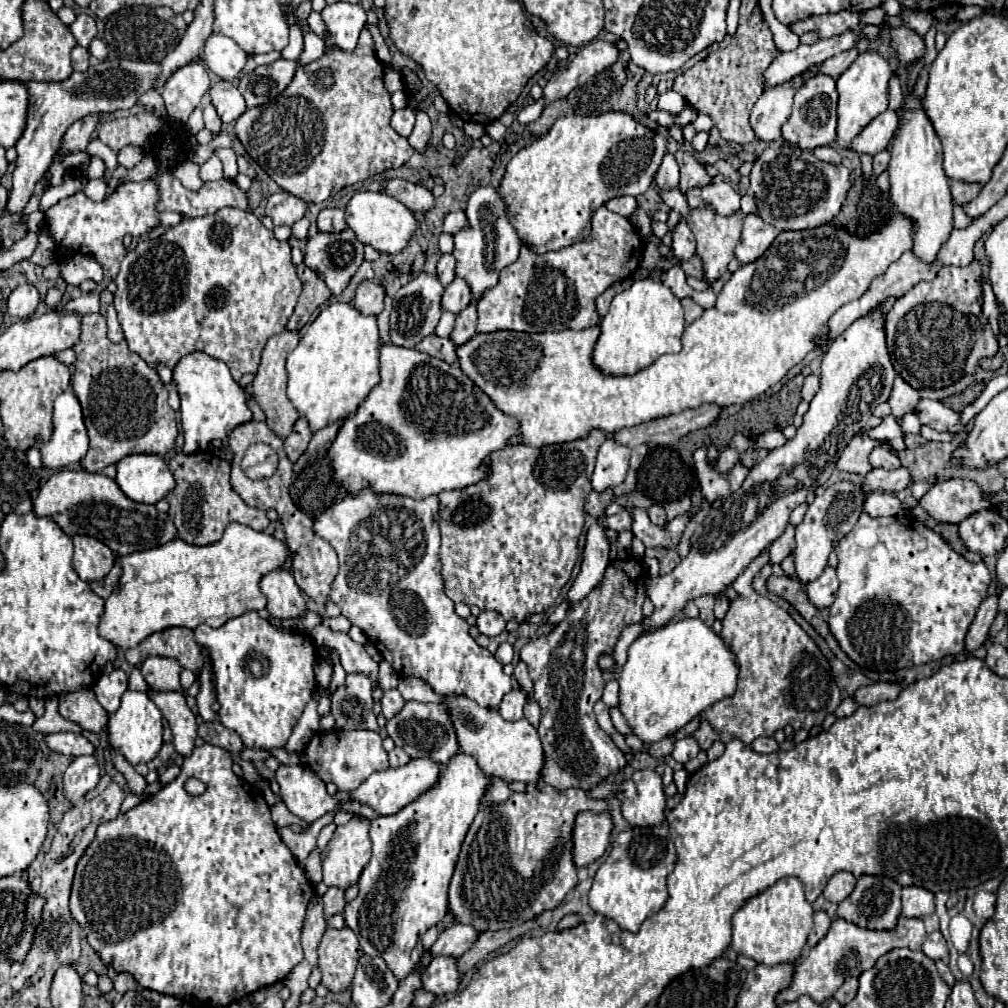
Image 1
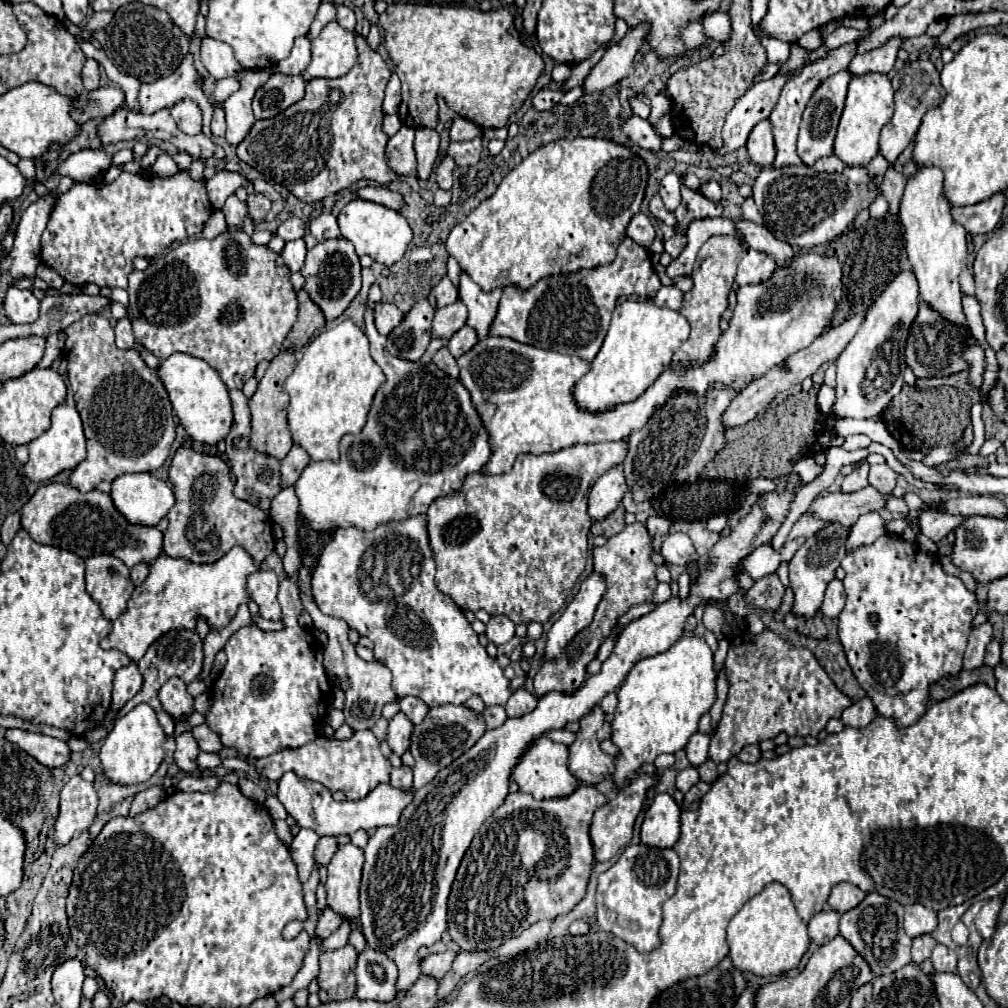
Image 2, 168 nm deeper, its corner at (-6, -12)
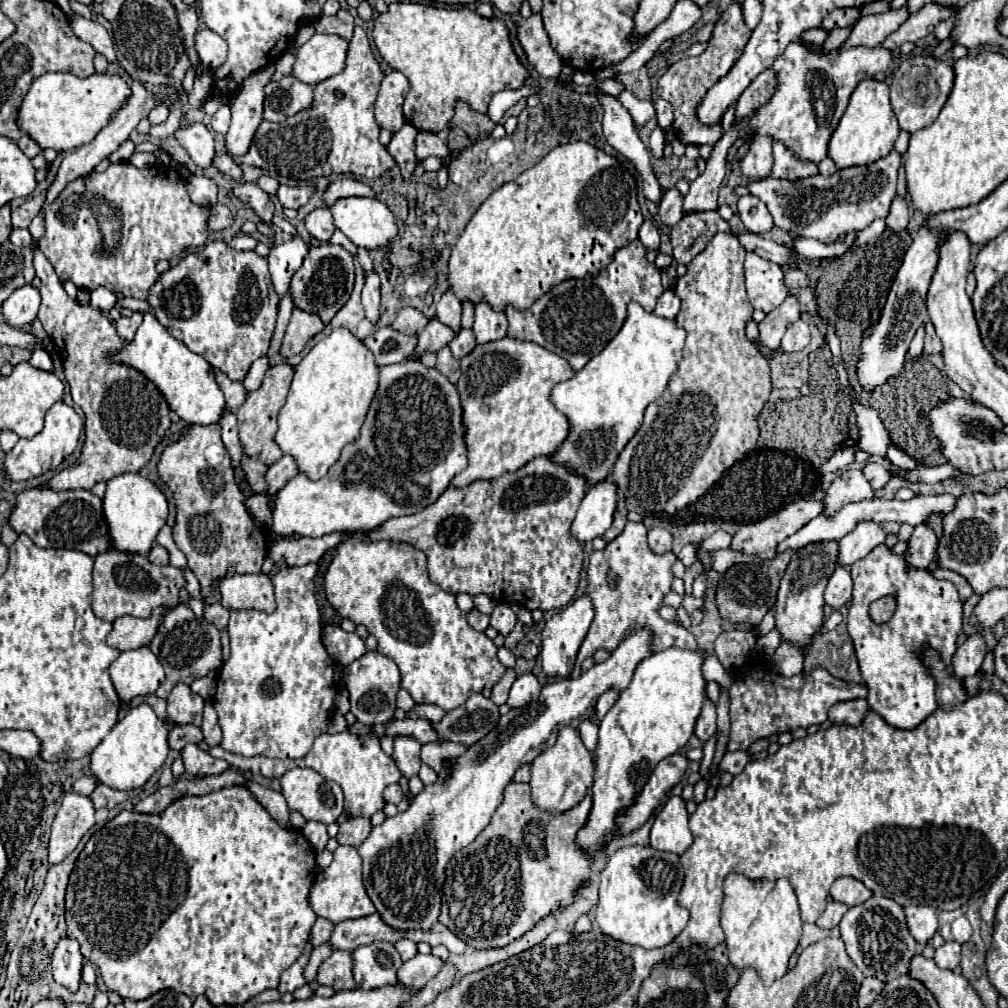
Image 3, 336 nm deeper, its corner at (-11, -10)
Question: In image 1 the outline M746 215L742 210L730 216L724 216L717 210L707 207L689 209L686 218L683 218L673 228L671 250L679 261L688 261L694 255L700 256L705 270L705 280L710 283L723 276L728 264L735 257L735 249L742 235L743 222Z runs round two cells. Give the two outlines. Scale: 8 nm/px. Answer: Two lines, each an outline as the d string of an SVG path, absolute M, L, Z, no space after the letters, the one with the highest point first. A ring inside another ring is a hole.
M707 207L689 209L686 218L683 218L696 239L696 255L702 259L705 280L708 283L723 276L729 262L735 257L735 249L742 235L744 219L746 219L746 215L741 209L730 216L724 216L717 210Z
M681 220L675 228L673 228L673 240L671 242L671 250L674 257L679 261L688 261L696 255L696 239L692 230L685 220Z

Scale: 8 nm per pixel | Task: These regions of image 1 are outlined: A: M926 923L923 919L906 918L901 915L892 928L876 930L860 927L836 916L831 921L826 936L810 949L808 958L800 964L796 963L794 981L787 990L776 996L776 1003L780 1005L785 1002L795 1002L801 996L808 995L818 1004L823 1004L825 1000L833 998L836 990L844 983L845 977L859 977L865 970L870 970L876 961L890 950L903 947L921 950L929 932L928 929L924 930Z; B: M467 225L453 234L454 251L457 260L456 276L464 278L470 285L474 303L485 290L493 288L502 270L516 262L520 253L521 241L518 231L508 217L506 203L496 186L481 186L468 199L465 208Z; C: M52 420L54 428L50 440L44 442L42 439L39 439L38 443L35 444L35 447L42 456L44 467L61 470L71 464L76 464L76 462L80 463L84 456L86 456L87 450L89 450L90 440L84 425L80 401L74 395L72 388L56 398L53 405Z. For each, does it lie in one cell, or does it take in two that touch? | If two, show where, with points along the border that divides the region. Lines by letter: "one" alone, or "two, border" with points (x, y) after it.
A: one
B: one
C: one

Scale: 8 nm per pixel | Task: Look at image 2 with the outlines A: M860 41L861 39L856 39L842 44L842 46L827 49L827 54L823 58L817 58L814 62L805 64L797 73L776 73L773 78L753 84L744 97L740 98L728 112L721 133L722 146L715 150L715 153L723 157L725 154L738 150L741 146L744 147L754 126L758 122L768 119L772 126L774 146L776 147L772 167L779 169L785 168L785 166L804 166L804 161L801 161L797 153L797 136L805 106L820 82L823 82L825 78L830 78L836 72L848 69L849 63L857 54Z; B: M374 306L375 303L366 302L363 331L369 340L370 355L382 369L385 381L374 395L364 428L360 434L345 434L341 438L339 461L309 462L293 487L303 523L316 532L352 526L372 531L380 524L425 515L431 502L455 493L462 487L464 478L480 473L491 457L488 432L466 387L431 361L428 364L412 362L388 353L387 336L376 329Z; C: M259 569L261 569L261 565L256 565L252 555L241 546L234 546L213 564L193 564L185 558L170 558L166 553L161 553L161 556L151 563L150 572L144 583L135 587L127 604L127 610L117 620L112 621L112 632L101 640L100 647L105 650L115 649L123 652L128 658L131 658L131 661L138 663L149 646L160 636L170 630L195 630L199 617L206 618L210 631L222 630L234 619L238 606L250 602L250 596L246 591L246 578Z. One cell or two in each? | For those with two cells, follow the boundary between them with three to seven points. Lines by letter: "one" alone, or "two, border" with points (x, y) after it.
A: two, border (796, 75), (781, 88), (779, 96), (767, 118)
B: one
C: one

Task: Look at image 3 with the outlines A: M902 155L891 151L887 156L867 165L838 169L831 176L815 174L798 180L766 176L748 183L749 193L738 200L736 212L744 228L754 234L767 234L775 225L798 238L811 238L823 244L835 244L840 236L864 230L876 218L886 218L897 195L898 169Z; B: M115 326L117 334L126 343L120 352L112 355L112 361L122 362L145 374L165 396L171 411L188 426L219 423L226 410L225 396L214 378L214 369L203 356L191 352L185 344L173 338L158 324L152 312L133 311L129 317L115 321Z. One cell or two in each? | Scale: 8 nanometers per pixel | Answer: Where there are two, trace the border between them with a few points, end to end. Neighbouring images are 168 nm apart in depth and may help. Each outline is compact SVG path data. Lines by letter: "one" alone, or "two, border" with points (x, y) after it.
A: two, border (750, 193), (755, 195), (768, 209), (774, 224)
B: two, border (141, 312), (142, 319), (134, 333), (134, 338), (126, 342)

